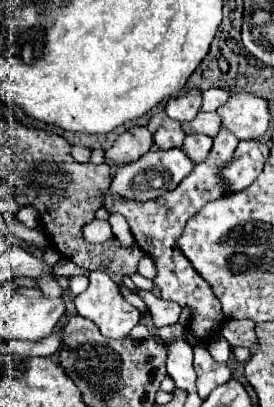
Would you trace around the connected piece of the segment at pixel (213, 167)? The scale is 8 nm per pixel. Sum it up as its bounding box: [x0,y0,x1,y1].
[102,126,238,344]

